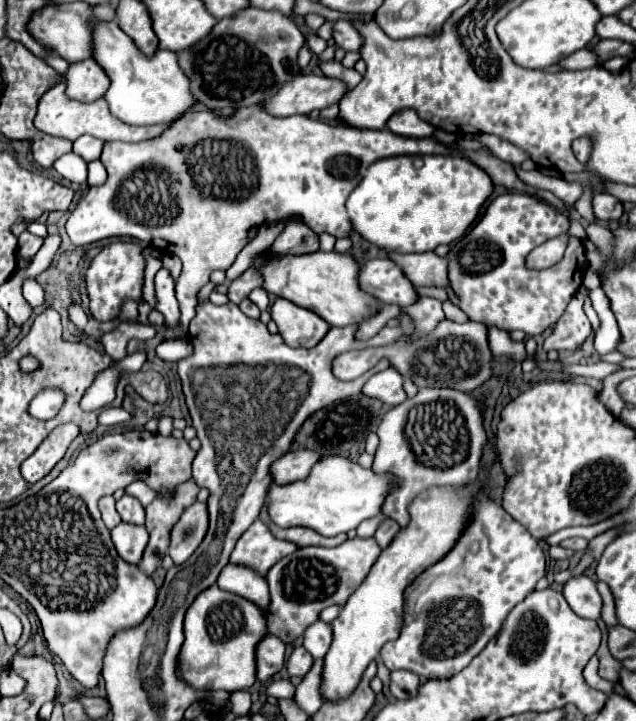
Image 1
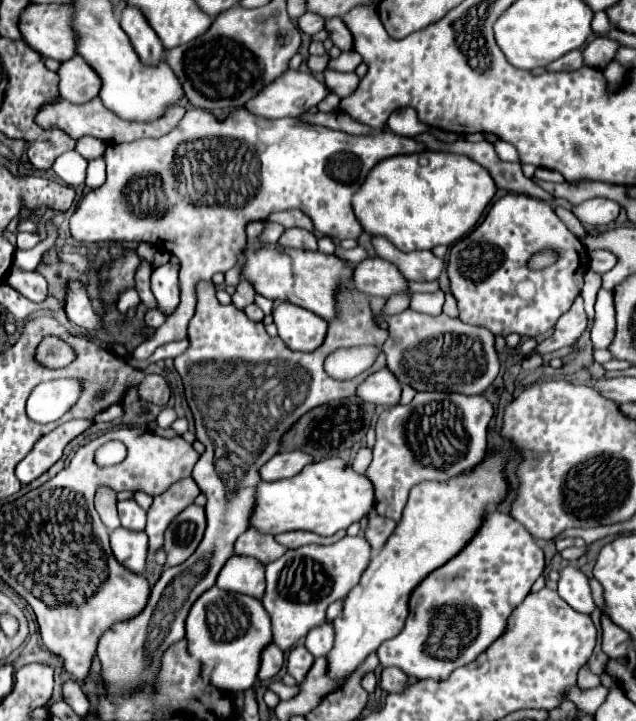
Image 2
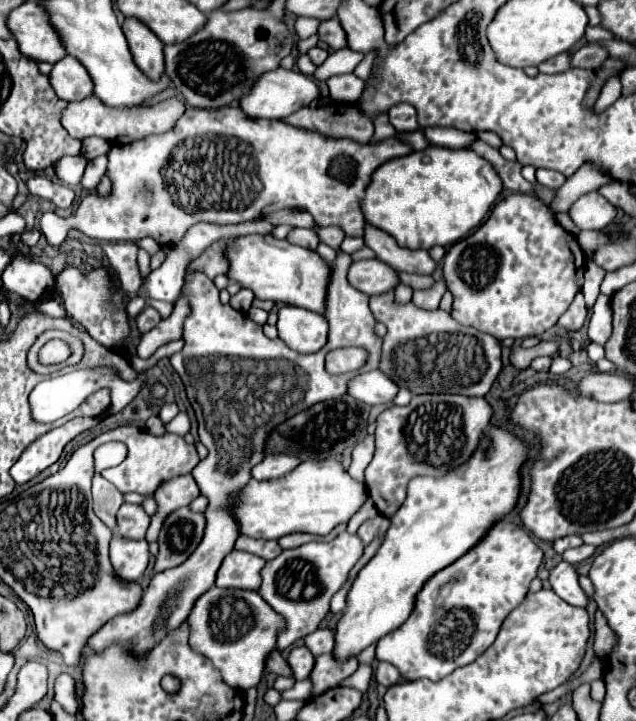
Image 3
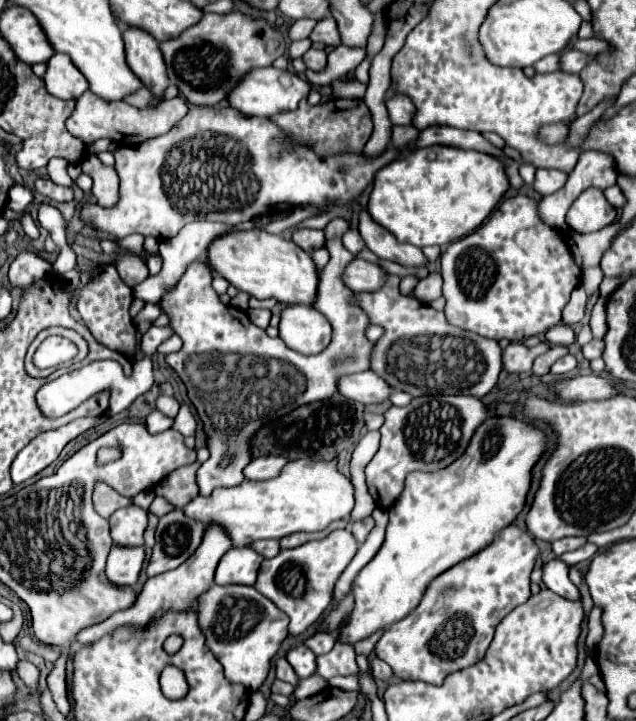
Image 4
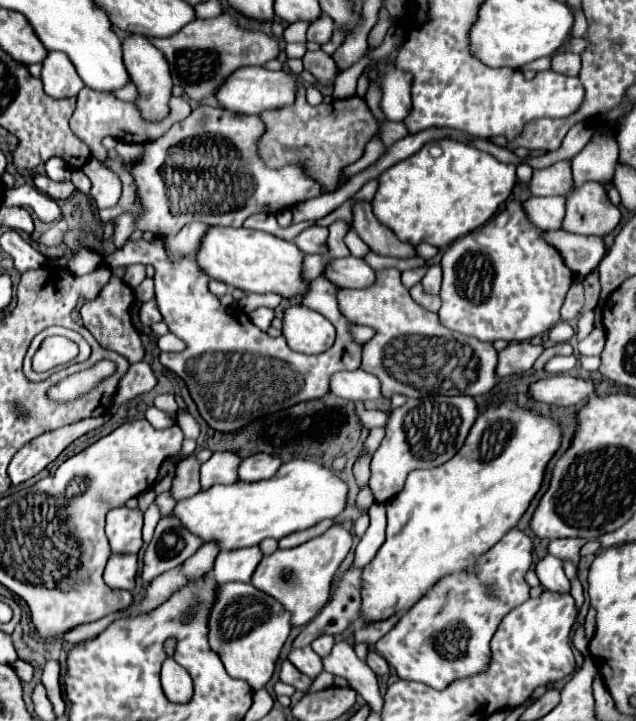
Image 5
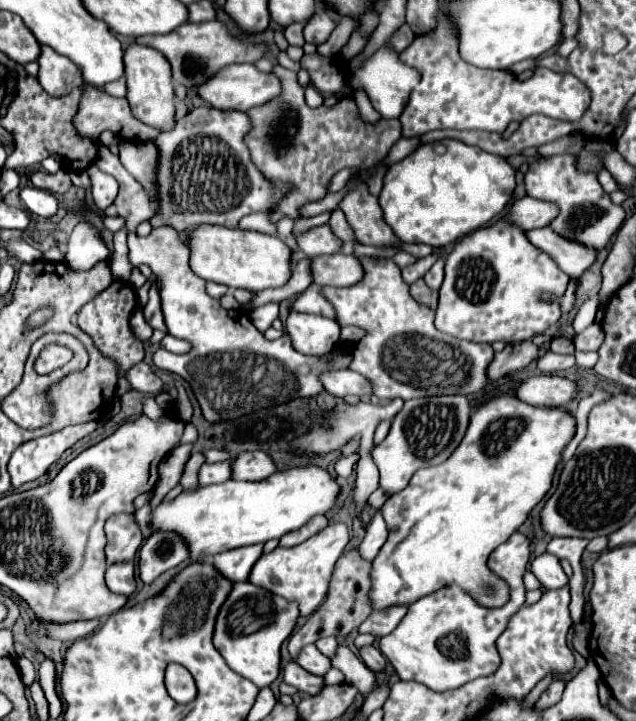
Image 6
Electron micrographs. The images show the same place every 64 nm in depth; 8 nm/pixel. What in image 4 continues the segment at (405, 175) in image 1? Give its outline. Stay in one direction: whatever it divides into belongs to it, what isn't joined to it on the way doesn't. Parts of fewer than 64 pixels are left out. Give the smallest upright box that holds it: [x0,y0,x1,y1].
[368,146,510,248]

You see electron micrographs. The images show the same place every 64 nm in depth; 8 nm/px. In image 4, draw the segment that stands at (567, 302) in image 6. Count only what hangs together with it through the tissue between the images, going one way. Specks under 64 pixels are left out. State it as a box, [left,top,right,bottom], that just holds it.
[562,284,588,326]

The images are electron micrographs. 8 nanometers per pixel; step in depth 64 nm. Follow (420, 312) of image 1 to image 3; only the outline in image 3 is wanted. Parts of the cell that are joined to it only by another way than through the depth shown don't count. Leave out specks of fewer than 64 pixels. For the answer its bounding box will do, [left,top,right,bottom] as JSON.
[412,280,446,310]

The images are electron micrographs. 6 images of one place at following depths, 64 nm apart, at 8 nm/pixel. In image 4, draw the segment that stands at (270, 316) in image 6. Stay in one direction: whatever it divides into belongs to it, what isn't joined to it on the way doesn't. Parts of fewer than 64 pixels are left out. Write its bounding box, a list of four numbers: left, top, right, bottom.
[248,310,272,328]

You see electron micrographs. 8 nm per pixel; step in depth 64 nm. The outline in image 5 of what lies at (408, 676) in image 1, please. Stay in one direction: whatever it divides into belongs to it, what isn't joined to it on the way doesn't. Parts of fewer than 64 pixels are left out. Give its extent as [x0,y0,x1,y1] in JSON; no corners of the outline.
[366,650,390,676]

